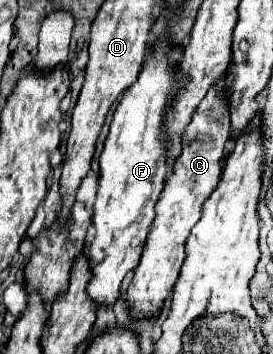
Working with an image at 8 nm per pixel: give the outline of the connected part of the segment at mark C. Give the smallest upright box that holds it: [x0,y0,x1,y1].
[127,86,231,316]

